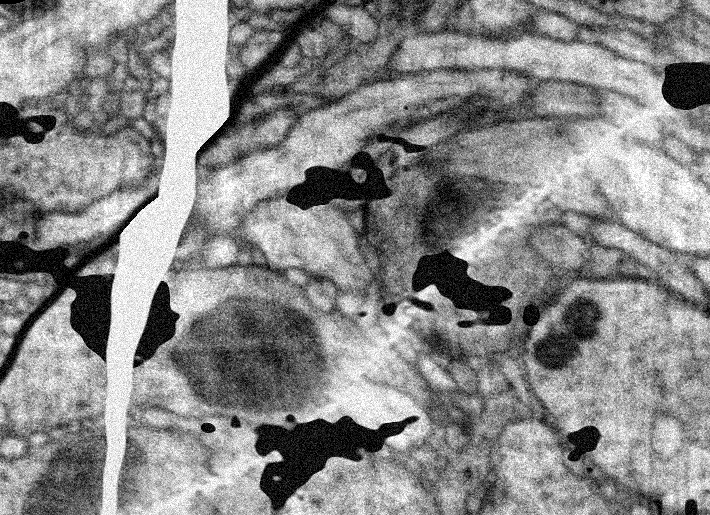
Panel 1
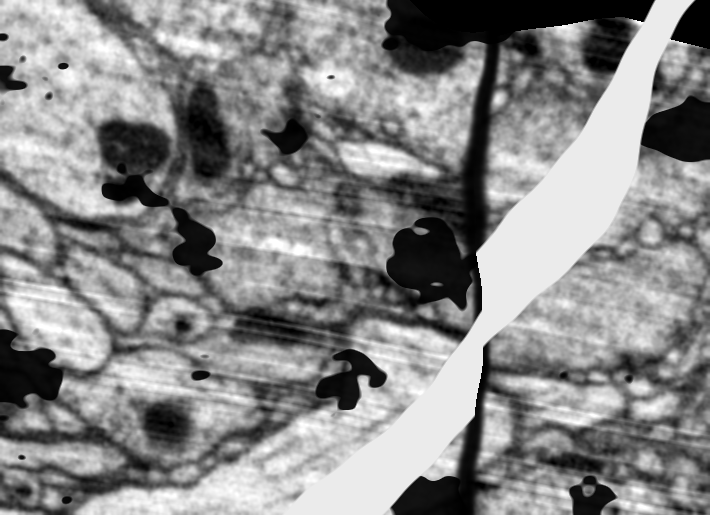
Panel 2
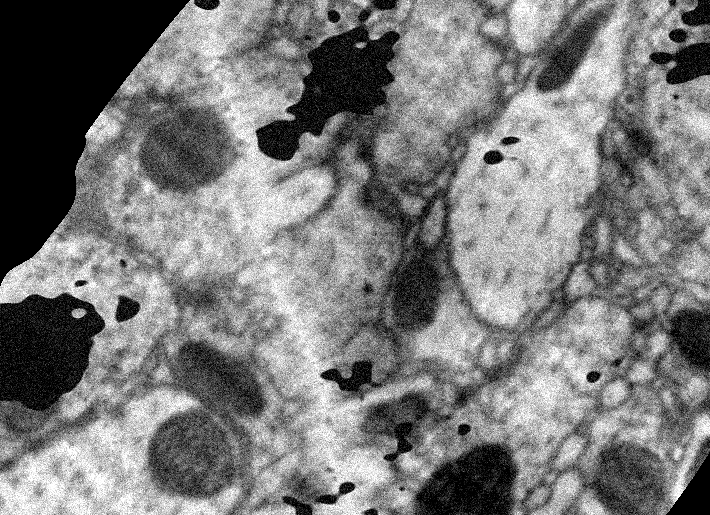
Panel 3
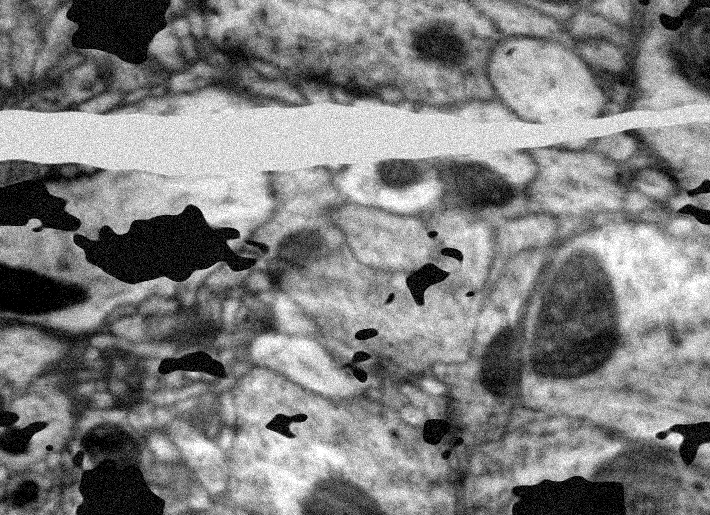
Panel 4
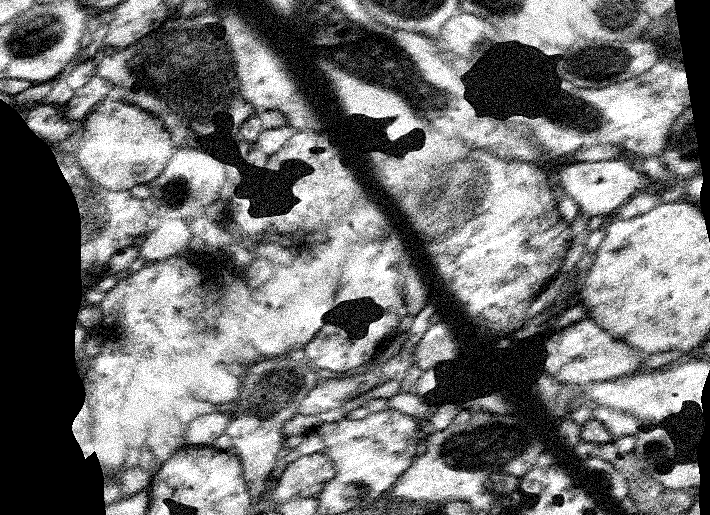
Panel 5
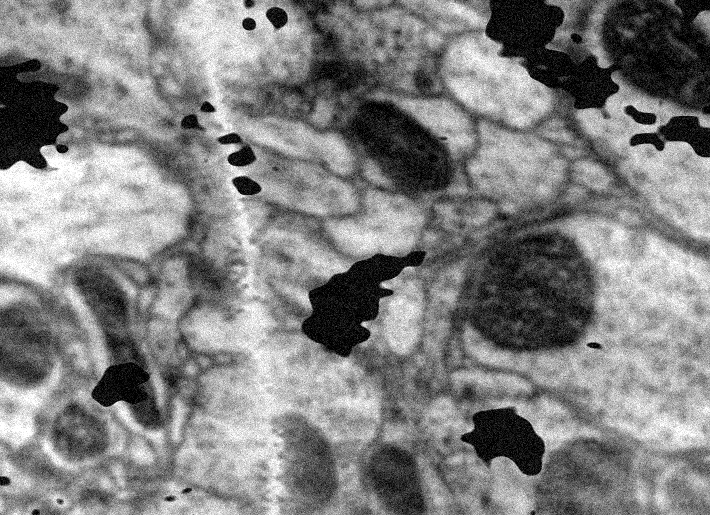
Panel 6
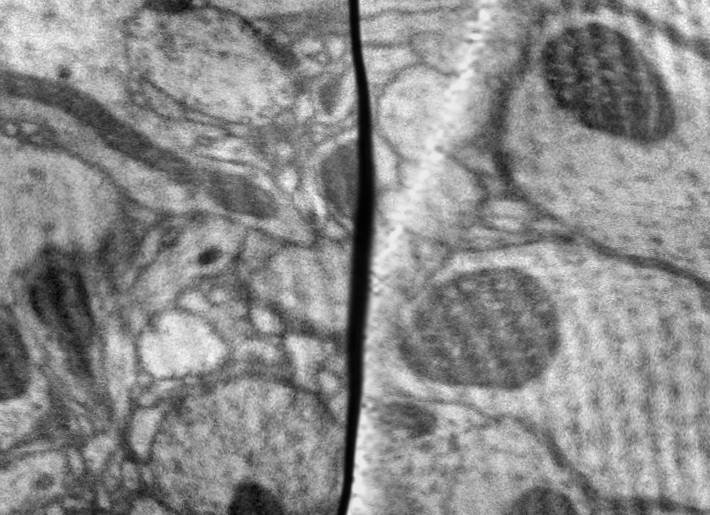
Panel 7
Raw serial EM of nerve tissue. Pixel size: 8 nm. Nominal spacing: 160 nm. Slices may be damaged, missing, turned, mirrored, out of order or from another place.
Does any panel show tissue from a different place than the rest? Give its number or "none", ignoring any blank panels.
5

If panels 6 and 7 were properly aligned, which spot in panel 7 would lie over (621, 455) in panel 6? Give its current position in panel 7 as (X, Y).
(575, 502)

